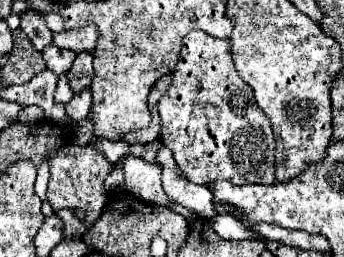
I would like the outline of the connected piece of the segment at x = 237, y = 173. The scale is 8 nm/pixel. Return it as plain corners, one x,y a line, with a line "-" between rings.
196,30
182,44
172,84
158,102
162,144
174,152
176,164
194,184
216,180
228,180
238,186
274,184
274,132
268,116
256,106
254,92
234,68
230,42

